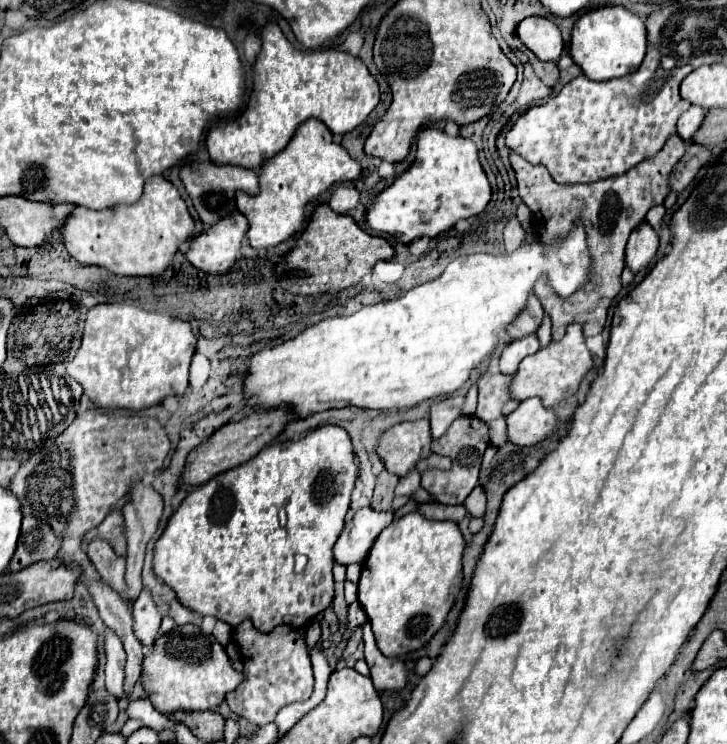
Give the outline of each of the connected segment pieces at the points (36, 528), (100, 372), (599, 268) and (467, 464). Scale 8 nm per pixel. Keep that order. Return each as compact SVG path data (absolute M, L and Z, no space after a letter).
M25 516L19 534L19 544L15 556L11 558L9 568L17 572L41 560L53 560L59 548L61 548L61 538L49 524Z
M125 302L117 304L97 304L89 310L85 322L85 334L77 356L69 362L67 374L75 378L89 400L99 408L129 408L129 410L145 410L149 406L161 404L165 396L185 394L189 386L189 364L195 352L197 338L187 320L173 318L161 312L147 312L137 306L129 306Z
M671 136L655 158L643 160L641 164L637 164L635 168L631 168L621 176L605 178L593 184L567 184L567 186L553 182L551 174L547 172L547 168L543 168L543 164L531 164L523 160L523 156L511 152L509 162L517 176L519 196L533 214L533 230L537 232L543 248L547 248L547 252L555 248L555 244L559 244L559 240L567 236L571 226L581 222L587 232L587 248L591 248L591 260L595 260L595 276L591 276L591 280L587 280L587 284L567 300L555 296L547 280L539 280L539 284L535 284L533 290L553 320L553 340L561 340L565 328L573 322L583 326L585 338L603 332L609 306L621 290L621 270L625 266L627 238L631 230L645 220L647 210L651 206L663 204L663 200L667 198L671 190L669 174L685 154L685 148L687 144L679 136Z
M461 416L461 418L457 418L451 424L451 428L439 440L433 440L433 444L431 444L431 450L435 454L451 458L453 464L451 464L449 470L439 470L439 468L425 470L421 474L423 488L439 504L463 504L465 498L471 494L471 490L477 486L481 458L483 458L483 452L487 450L487 446L489 446L489 430L487 430L483 420L479 420L477 416Z

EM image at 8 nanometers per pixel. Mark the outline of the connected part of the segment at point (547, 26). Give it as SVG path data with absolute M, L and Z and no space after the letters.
M539 16L525 18L519 24L519 38L539 60L557 62L563 52L563 38L555 22Z

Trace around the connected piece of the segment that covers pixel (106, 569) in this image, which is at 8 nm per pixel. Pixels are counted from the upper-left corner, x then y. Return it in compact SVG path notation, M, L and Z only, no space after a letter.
M91 540L87 544L87 556L93 562L93 566L97 568L97 572L101 574L103 582L109 584L113 590L117 590L123 600L125 598L125 560L119 558L111 544L107 544L107 540Z

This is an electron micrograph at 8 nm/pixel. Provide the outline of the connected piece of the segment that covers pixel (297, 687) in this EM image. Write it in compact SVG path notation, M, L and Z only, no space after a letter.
M243 620L243 624L231 628L231 640L237 646L243 662L243 682L239 684L239 688L225 696L231 712L261 727L273 722L283 706L309 700L313 692L313 670L309 648L299 628L279 626L273 632L263 634L253 628L251 620Z

